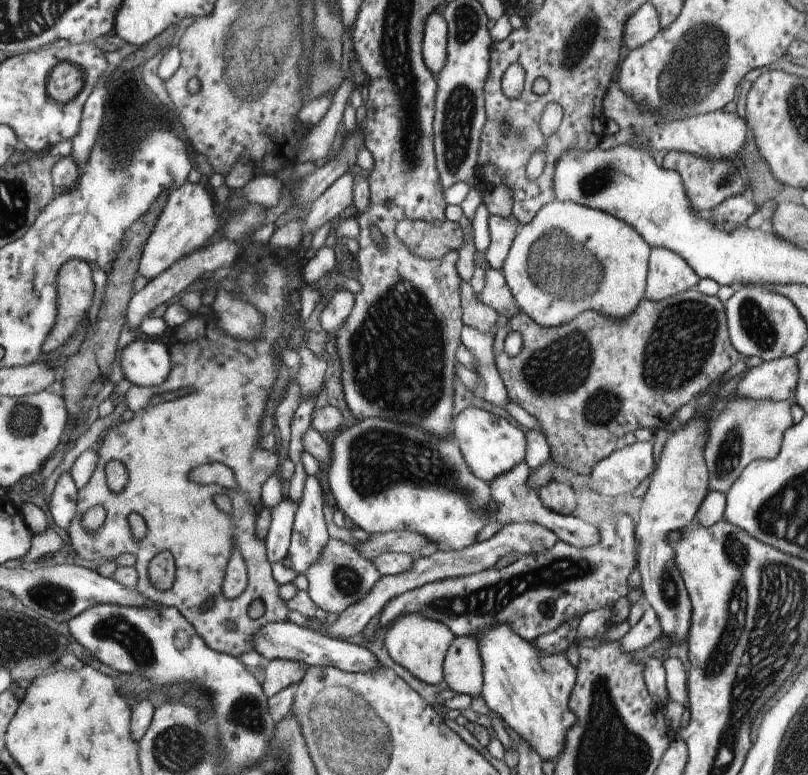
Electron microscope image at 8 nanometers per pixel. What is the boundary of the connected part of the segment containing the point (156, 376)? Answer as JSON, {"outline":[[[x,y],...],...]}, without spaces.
{"outline":[[[137,337],[121,349],[119,368],[131,385],[157,386],[165,380],[169,367],[164,339]]]}

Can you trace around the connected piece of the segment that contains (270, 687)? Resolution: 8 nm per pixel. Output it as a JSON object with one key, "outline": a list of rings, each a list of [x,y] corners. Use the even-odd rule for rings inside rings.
{"outline":[[[270,660],[263,668],[263,682],[260,684],[263,694],[268,698],[289,684],[298,683],[307,667],[299,661]]]}

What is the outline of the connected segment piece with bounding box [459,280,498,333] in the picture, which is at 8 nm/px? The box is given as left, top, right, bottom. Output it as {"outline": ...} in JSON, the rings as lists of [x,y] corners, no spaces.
{"outline":[[[468,282],[459,283],[460,307],[462,310],[461,322],[477,332],[486,333],[493,328],[498,314],[481,302]]]}

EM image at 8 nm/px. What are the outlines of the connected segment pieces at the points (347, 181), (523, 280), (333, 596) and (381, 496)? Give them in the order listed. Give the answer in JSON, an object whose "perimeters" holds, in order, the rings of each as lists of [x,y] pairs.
{"perimeters":[[[[343,173],[311,203],[310,211],[304,218],[302,236],[307,232],[313,234],[314,230],[352,203],[352,184],[352,173]]],[[[554,199],[553,202],[543,205],[527,224],[519,226],[499,270],[502,272],[503,278],[520,312],[525,313],[535,324],[549,328],[561,325],[563,322],[571,320],[573,316],[577,316],[579,312],[589,310],[589,308],[595,310],[595,312],[601,312],[601,314],[609,314],[609,316],[613,316],[613,318],[625,318],[625,316],[629,316],[629,314],[635,310],[638,302],[644,298],[649,253],[650,246],[635,232],[634,228],[631,228],[631,226],[621,219],[597,209],[572,203],[571,201],[558,201]]],[[[328,538],[319,558],[304,570],[307,579],[307,594],[316,607],[333,614],[343,612],[348,606],[359,602],[371,590],[371,587],[381,578],[375,565],[359,556],[351,546],[338,539]]],[[[373,417],[357,421],[349,428],[341,428],[329,437],[328,442],[327,484],[335,505],[356,527],[369,535],[413,531],[423,535],[428,542],[449,551],[458,551],[475,543],[477,532],[491,519],[486,515],[487,506],[492,504],[489,485],[473,476],[453,438],[434,437],[415,426]]]]}

